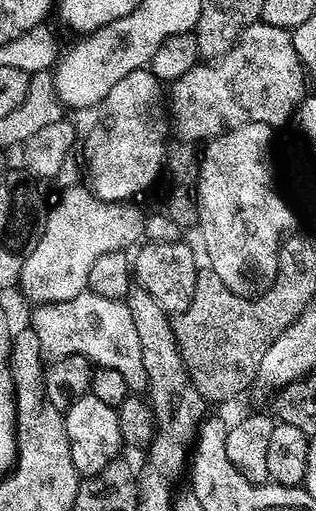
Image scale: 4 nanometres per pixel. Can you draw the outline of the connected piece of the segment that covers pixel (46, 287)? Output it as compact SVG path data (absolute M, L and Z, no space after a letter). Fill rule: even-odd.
M75 185L72 189L67 189L59 197L59 202L52 204L47 210L47 222L43 225L43 234L41 239L37 239L37 247L33 251L33 255L29 255L29 259L25 259L25 267L21 267L21 275L19 276L18 288L23 289L25 296L31 300L31 303L38 303L40 305L48 305L50 301L64 301L65 299L73 299L77 295L81 295L87 289L87 280L89 279L89 271L93 267L98 257L105 251L117 251L118 249L127 251L130 250L130 245L134 246L140 240L139 236L143 233L143 213L138 209L135 203L124 202L105 202L94 196L89 188Z

